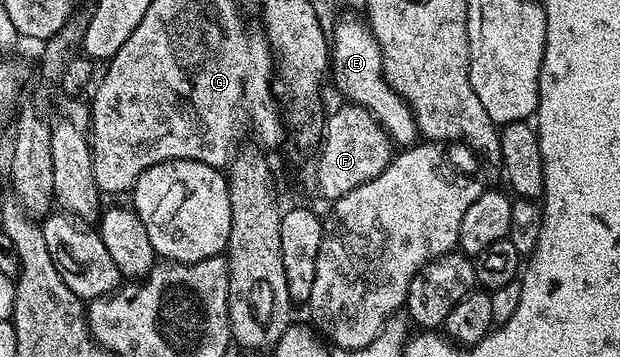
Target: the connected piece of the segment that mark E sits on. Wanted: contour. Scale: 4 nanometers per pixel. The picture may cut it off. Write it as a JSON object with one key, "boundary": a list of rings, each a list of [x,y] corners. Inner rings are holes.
{"boundary":[[[363,18],[346,19],[330,33],[330,83],[333,83],[349,104],[366,109],[382,125],[397,148],[417,142],[416,119],[406,100],[386,81],[382,49]]]}

